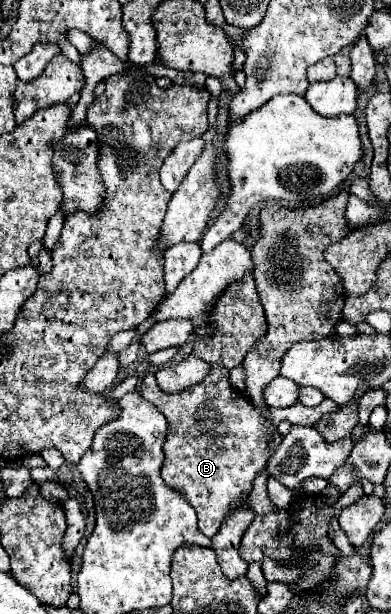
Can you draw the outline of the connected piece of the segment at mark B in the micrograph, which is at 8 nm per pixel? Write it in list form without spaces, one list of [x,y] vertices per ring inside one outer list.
[[[212,366],[208,376],[200,382],[200,384],[192,384],[180,392],[168,394],[162,392],[156,384],[154,374],[146,374],[142,378],[140,384],[140,394],[144,400],[152,402],[168,420],[168,436],[164,442],[164,464],[160,470],[160,476],[164,480],[164,484],[168,484],[168,488],[176,488],[176,492],[180,492],[188,504],[196,510],[198,514],[198,530],[212,538],[222,520],[236,508],[242,506],[252,490],[252,482],[258,476],[258,472],[264,468],[268,454],[270,454],[270,440],[276,436],[276,428],[280,422],[290,422],[292,426],[312,426],[318,418],[322,418],[328,412],[338,412],[338,404],[334,404],[332,400],[324,400],[322,404],[314,406],[314,408],[306,408],[300,402],[288,406],[288,408],[266,408],[264,412],[260,412],[248,398],[244,398],[242,392],[236,392],[232,386],[228,386],[228,370],[222,366]]]

